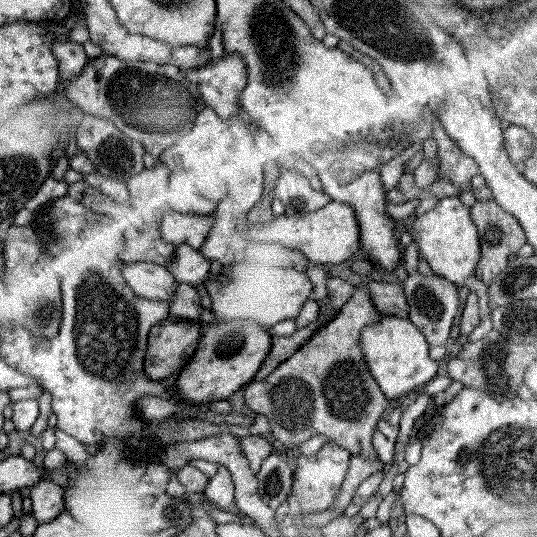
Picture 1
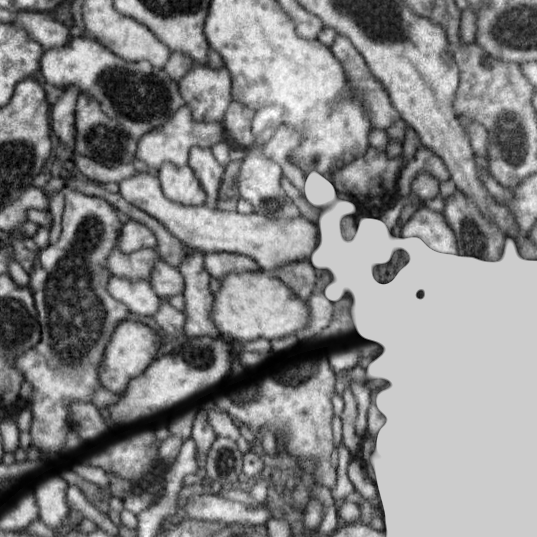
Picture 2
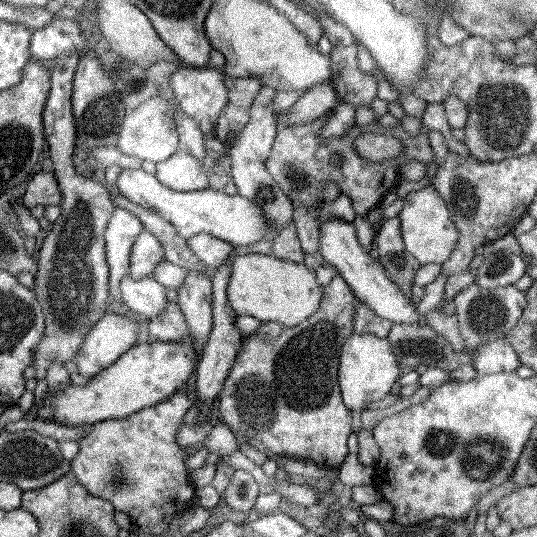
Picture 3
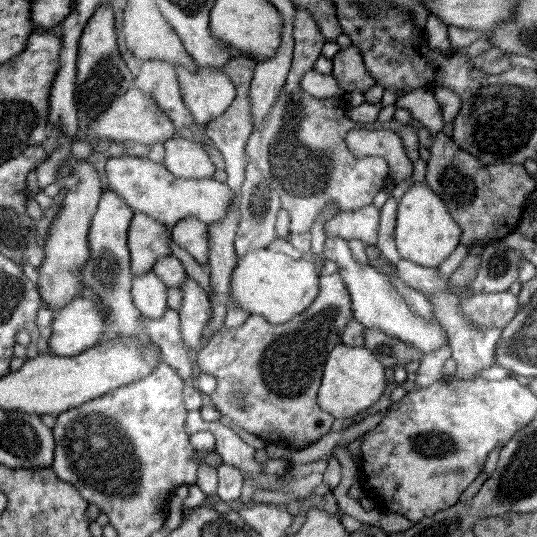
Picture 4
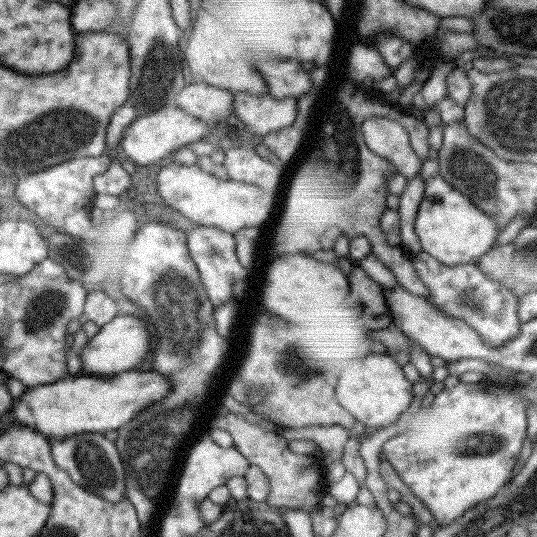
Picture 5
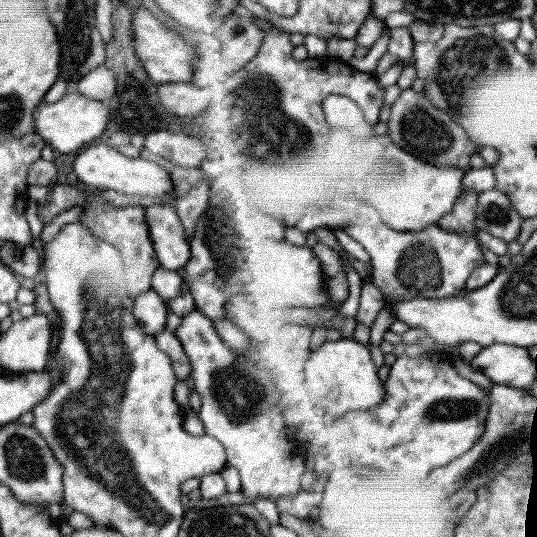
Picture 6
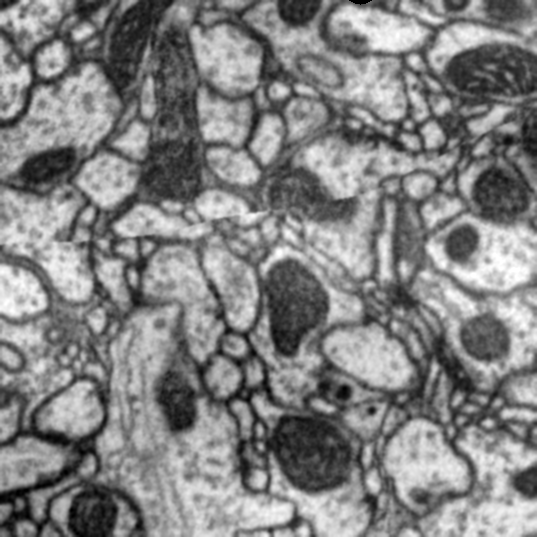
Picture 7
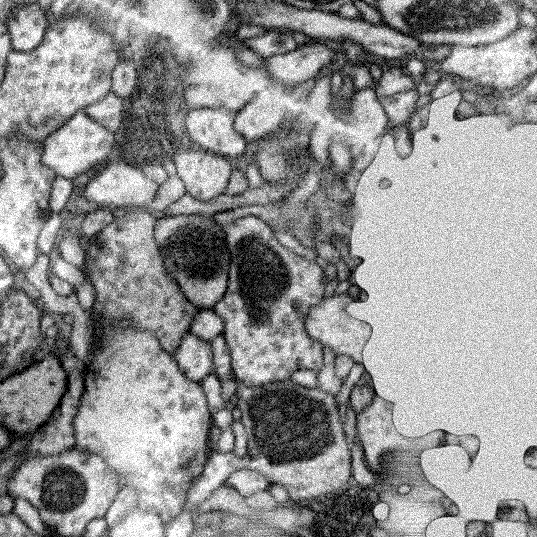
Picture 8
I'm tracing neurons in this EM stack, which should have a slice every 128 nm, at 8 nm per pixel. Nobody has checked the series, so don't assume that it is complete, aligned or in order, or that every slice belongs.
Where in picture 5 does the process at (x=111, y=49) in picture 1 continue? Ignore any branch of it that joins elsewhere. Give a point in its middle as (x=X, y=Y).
(x=219, y=56)

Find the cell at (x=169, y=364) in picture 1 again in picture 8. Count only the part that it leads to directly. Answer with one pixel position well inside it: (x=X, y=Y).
(x=24, y=403)

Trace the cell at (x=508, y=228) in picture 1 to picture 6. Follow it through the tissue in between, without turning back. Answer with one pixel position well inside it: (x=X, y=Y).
(x=416, y=127)

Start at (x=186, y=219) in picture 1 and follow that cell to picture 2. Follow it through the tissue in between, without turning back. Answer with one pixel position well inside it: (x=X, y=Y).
(x=135, y=236)

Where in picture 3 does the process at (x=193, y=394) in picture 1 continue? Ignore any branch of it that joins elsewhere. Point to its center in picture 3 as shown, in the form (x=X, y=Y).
(x=149, y=374)

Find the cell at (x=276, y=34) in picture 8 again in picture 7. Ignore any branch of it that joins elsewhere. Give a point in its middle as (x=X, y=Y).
(x=278, y=92)

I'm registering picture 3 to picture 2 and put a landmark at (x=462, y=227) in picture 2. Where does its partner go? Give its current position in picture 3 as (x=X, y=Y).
(x=452, y=207)

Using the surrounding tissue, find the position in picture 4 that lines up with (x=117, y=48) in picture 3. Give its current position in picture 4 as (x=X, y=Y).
(x=123, y=30)

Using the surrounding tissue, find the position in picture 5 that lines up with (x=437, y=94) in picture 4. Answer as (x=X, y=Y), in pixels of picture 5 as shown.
(x=455, y=92)

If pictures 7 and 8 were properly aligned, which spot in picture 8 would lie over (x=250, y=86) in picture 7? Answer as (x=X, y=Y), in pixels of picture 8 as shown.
(x=216, y=42)

